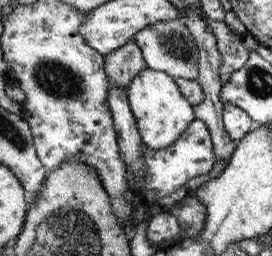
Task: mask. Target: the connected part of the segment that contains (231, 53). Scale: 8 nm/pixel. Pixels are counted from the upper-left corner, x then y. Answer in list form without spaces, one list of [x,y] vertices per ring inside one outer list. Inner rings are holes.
[[[209,19],[208,25],[211,25],[212,33],[216,37],[216,47],[222,53],[220,81],[225,84],[230,79],[230,74],[246,65],[249,50],[239,36],[234,34],[224,22]]]

